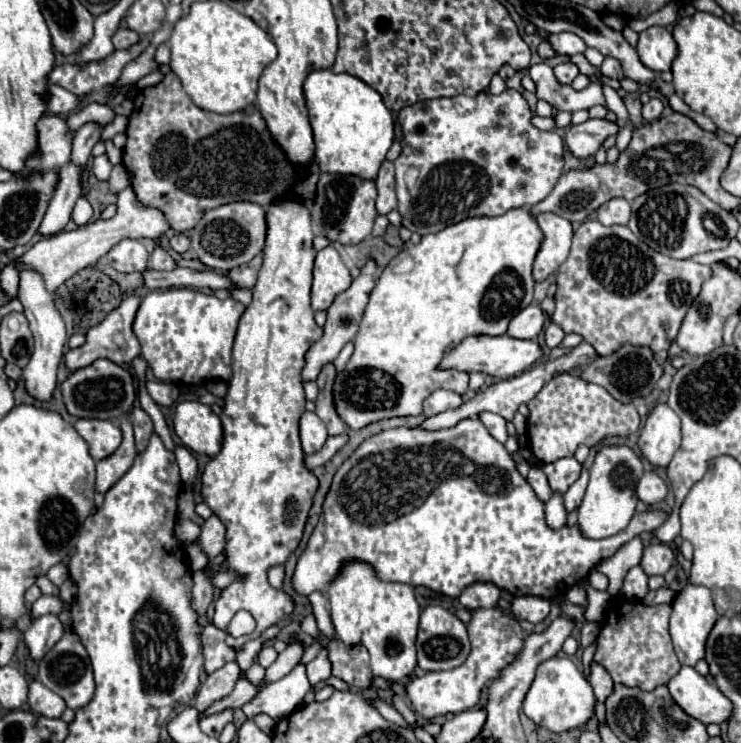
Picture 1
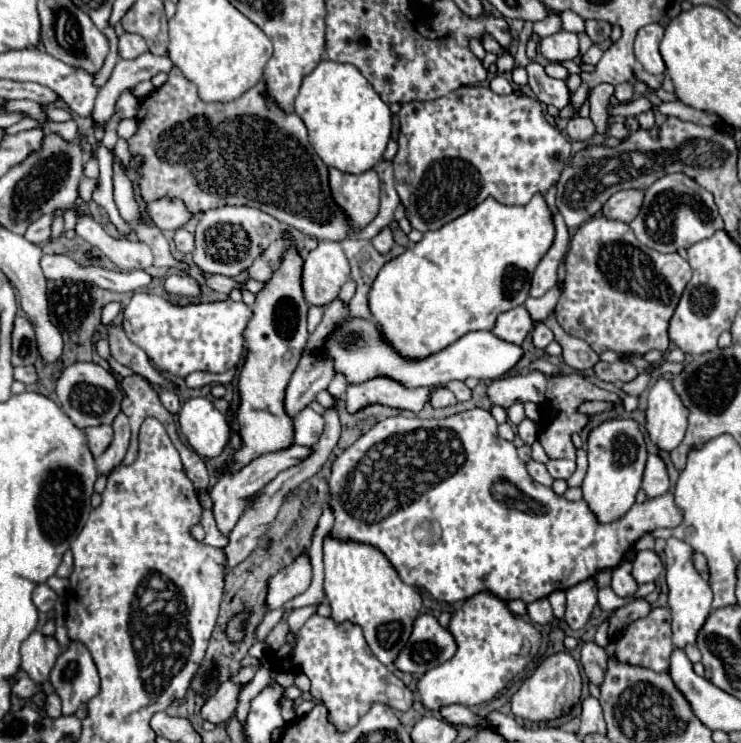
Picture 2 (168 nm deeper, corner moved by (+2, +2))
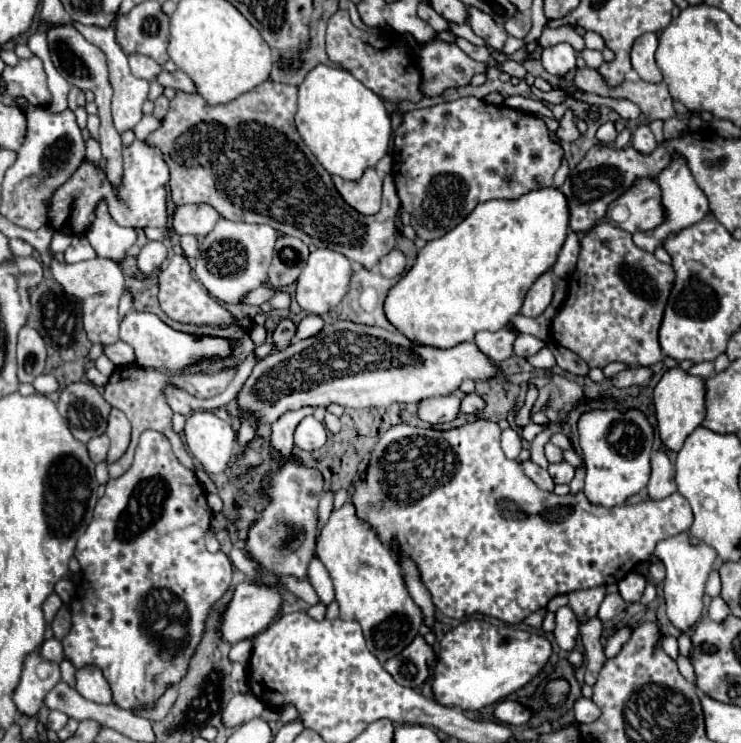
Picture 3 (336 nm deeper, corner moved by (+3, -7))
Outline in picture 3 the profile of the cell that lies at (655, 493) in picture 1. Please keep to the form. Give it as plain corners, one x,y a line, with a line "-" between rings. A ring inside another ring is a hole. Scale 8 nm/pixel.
663,451
651,453
651,479
647,483
647,495
653,501
665,499
677,491
675,487
675,469
669,463
669,457

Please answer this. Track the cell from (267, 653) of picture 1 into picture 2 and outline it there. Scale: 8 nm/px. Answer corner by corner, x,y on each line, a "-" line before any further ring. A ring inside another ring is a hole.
262,666
258,672
256,672
256,676
252,678
252,682
242,690
242,694
240,694
240,702
238,702
238,708
236,708
236,716
238,716
238,720
240,720
240,724
244,724
244,720
246,720
246,716
248,716
248,708
250,708
250,702
268,686
272,682
272,678
270,678
270,670
266,668
266,666

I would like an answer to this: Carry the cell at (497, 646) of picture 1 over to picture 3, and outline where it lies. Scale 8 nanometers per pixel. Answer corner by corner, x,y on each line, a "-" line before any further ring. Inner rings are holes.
469,619
451,629
441,639
439,663
433,673
433,699
445,707
459,707
463,711
481,711
487,705
495,705
497,701
505,699
513,691
521,689
529,683
547,663
551,655
551,643
537,633
529,633
525,629
517,629
511,625
493,625
485,619

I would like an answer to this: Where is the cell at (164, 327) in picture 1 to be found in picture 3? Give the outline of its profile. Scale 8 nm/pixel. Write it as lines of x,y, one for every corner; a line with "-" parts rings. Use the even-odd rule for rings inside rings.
129,311
123,321
121,321
121,331
119,331
121,341
129,343
135,349
135,357
139,367
149,367
149,369
159,369
159,371
183,371
189,365
195,365
203,359
227,359
233,355
233,349
237,347
235,339
227,337
211,337
211,335
193,335
193,333
183,333
167,323
163,323
155,313
149,311

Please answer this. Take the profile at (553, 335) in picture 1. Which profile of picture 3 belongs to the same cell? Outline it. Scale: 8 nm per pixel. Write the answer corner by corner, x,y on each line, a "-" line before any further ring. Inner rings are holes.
519,335
515,339
515,355
521,355
521,357
531,357
535,353
539,353
547,343
533,337
533,335

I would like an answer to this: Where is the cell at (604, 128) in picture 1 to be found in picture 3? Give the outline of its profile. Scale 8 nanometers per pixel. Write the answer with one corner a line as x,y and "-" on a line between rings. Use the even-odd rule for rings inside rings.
567,111
567,113
563,115
563,119
559,121
557,137
559,137
561,141
577,141
579,135
581,135
581,133
579,133
579,129
577,129
575,123
573,123
573,113

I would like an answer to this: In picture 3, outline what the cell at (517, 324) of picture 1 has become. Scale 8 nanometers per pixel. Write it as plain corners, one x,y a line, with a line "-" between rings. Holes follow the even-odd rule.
509,323
501,327
499,331
479,331
475,335
475,343
479,349
495,363
509,359
513,355
513,343
517,339
517,329

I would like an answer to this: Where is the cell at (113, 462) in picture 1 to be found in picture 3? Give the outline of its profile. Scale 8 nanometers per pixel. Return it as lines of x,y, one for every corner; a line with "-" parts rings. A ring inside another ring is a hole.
111,409
107,435
111,439
111,447
109,447
109,453
107,453
107,465
111,465
127,451
129,435
131,435
131,423
127,421
125,413
121,413
119,409

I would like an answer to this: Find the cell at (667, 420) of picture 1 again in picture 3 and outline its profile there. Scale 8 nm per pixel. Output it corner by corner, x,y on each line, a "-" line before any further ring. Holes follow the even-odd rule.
679,367
669,369
653,391
653,403
655,403
657,429
659,429
659,437
661,437
663,445
667,449
671,449
673,453
679,453
685,439
701,425
701,421
705,417
705,413
703,413
703,379
691,377

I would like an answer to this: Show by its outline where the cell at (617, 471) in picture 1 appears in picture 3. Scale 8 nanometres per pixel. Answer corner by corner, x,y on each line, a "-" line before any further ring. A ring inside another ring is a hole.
589,411
579,419
579,447
585,459
585,497
593,505
617,507
623,505
631,495
645,489
649,481
649,455
653,447
653,427
647,423
641,411
619,413
609,411

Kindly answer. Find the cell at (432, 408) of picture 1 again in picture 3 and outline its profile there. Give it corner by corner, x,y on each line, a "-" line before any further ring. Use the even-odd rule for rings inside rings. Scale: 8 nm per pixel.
445,395
445,397
431,397
419,403
419,417
427,423
447,423
453,421
459,413
461,399
457,395

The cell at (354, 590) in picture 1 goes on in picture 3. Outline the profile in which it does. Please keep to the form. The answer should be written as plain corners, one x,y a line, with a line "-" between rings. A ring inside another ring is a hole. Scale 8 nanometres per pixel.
349,501
331,513
315,551
333,579
335,601
341,611
339,617
359,621
367,649
381,663
399,655
419,633
423,613
407,593
397,557
377,539
367,523
355,517
355,507

